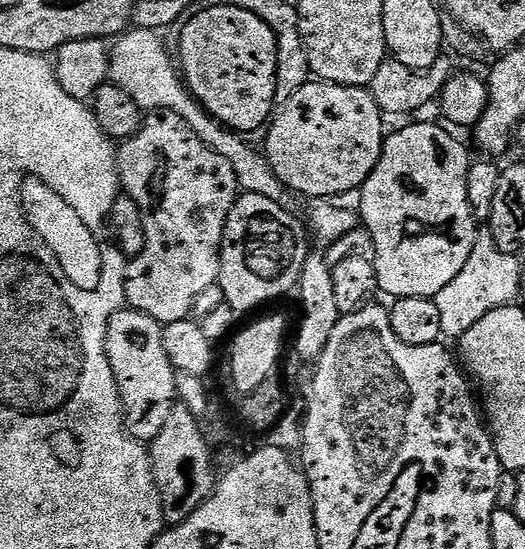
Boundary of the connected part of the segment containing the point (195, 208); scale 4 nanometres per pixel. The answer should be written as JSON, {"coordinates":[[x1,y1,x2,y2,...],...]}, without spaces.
{"coordinates":[[154,111,142,122,142,130,121,142,117,150,118,179,125,196,140,207,144,219,144,249,129,262,126,271,126,305,165,327,185,321,194,312,196,295,219,284,222,276,222,236,228,215,240,196,232,163,206,145,180,115]]}

